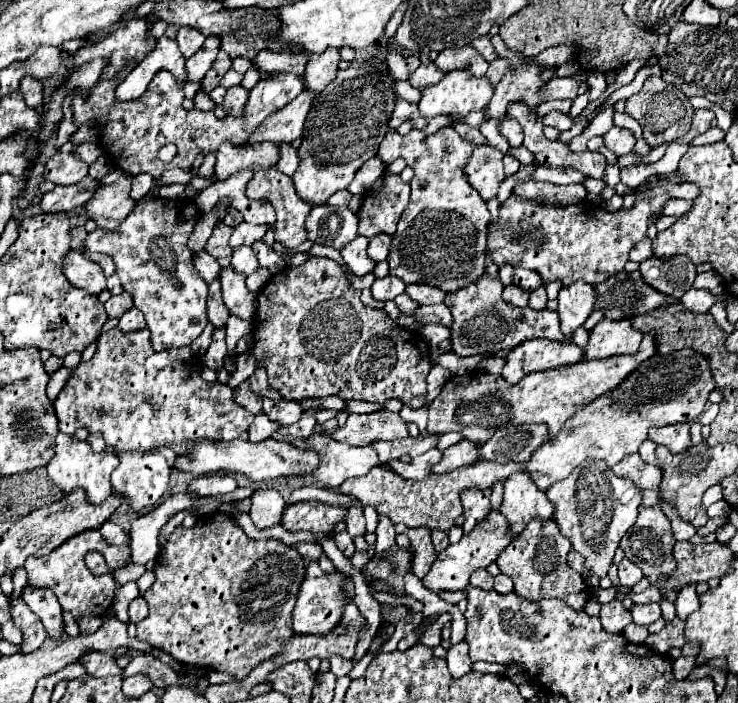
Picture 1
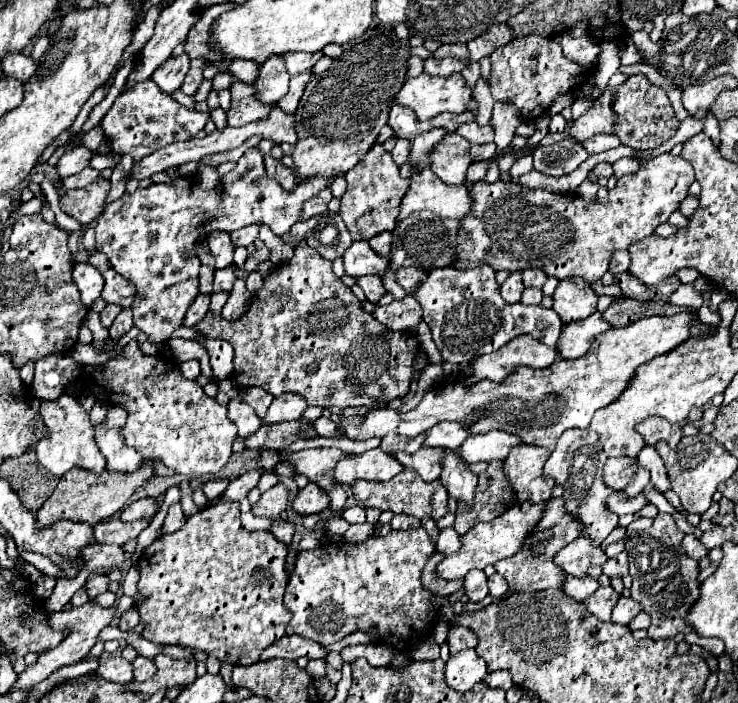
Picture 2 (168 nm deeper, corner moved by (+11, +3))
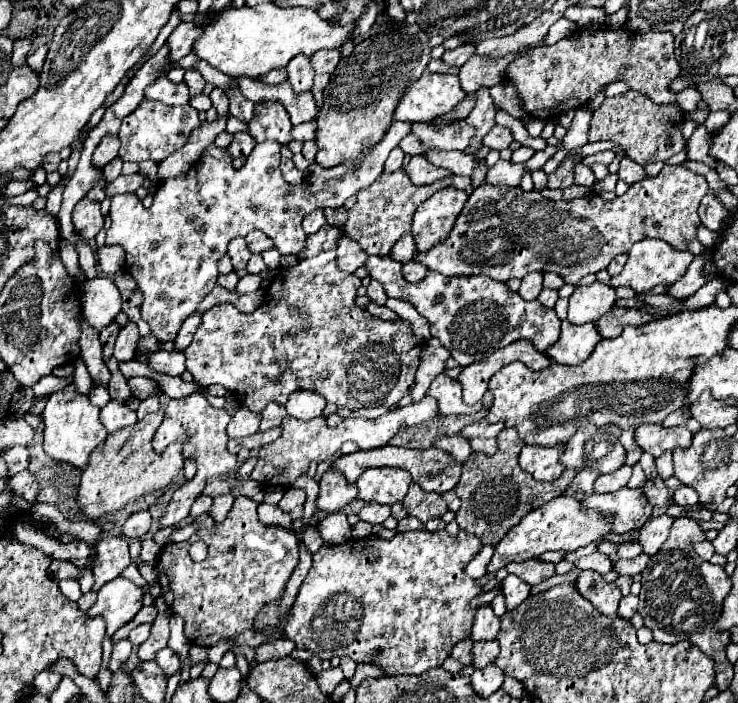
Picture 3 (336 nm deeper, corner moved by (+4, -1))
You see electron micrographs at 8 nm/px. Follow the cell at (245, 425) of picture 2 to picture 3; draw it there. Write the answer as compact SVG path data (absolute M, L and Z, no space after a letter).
M239 408L237 414L233 416L233 420L227 426L227 434L231 438L243 438L243 436L251 436L255 432L259 432L259 420L261 416L255 416L253 412L247 412L247 408Z

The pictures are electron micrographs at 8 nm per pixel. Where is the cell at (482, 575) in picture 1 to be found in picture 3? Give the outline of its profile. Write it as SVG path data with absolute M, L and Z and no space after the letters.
M481 606L473 622L473 640L475 642L495 640L495 636L499 634L499 628L501 628L499 618L493 614L491 606Z

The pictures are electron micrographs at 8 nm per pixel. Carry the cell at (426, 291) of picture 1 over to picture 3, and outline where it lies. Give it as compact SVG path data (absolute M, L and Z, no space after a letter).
M415 260L405 262L401 272L403 272L403 276L405 276L409 282L419 282L419 280L423 280L423 278L427 276L427 268L423 268L421 264L415 264Z

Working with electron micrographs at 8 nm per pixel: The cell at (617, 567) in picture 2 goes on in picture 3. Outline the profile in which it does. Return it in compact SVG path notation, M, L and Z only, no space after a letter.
M641 554L633 560L619 560L615 562L613 570L617 570L619 574L629 574L629 576L635 576L635 574L641 574L649 564L649 556L647 554Z

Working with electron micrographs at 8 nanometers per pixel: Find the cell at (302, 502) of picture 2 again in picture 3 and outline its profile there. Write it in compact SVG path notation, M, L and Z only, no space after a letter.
M329 468L323 476L321 476L321 492L317 498L317 508L331 514L331 512L339 512L343 506L347 506L351 500L357 498L357 486L349 484L345 480L345 476L335 470Z

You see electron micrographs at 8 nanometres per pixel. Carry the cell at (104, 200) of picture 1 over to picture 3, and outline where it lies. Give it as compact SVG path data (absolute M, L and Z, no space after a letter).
M83 198L73 210L73 224L81 238L93 240L97 232L103 228L101 206L97 202L91 202L89 198Z

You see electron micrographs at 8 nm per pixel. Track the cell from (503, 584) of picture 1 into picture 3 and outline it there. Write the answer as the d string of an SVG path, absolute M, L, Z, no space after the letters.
M509 574L503 580L503 596L507 602L507 610L515 610L523 600L529 598L529 594L531 594L531 586L525 580L521 580L519 576Z

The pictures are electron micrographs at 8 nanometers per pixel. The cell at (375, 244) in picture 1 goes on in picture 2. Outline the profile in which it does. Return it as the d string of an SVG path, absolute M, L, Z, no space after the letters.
M382 232L380 236L374 236L372 240L368 240L368 244L372 246L372 250L374 250L378 256L388 256L388 254L390 254L390 242L392 242L390 232Z

